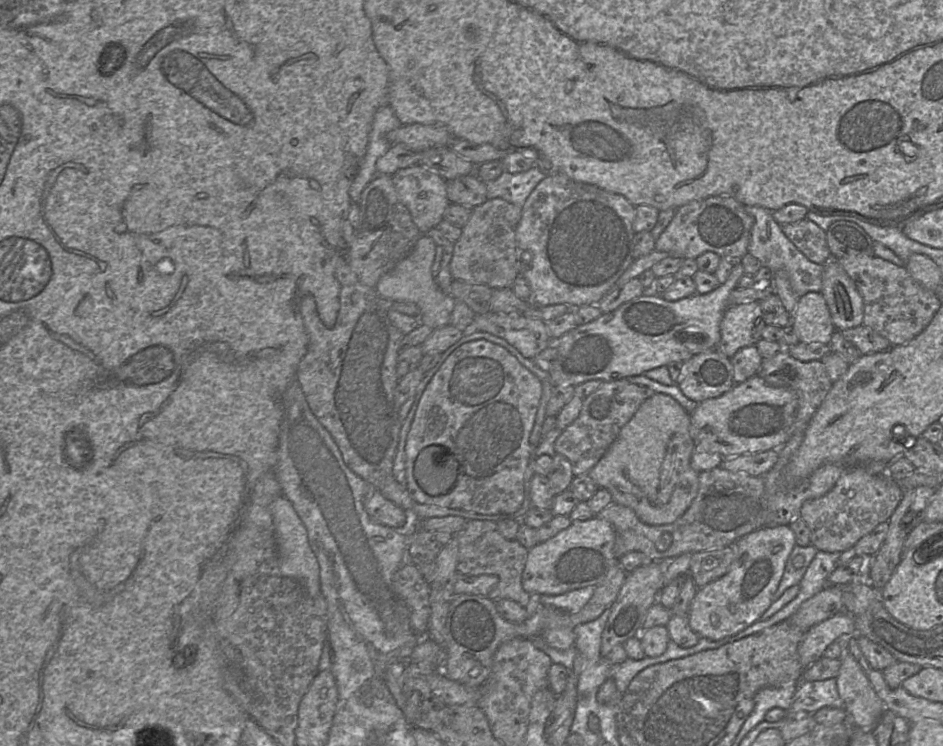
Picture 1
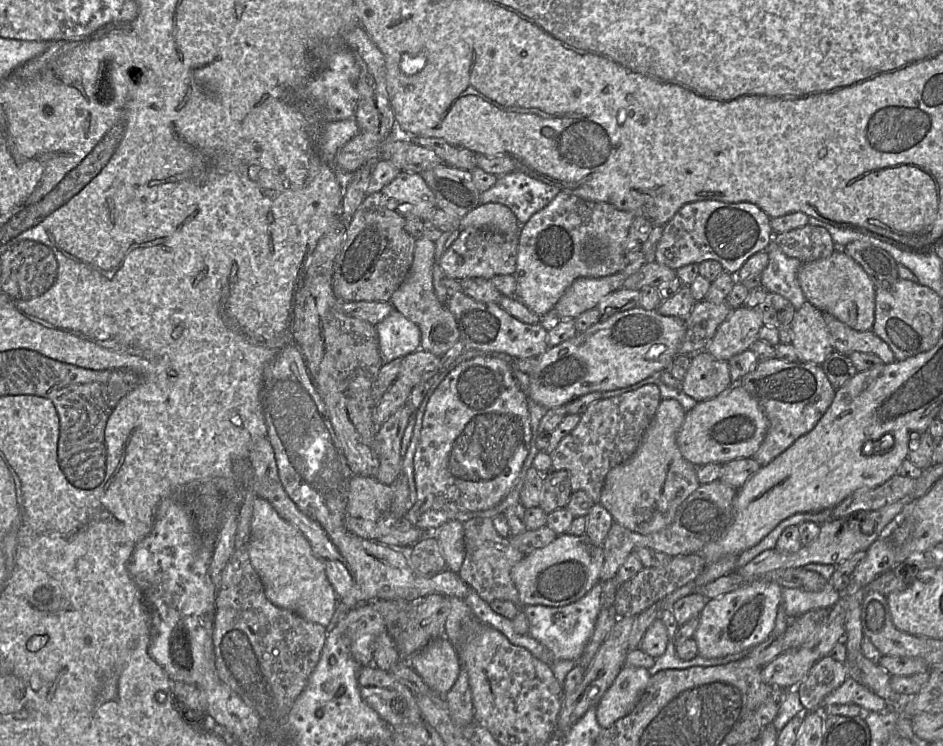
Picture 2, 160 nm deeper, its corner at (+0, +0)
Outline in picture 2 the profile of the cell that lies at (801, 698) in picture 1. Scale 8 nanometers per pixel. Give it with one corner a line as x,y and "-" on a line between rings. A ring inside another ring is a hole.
850,677
839,688
826,696
819,712
822,712
825,706
843,704
856,704
862,708
864,713
882,712
891,706
883,698

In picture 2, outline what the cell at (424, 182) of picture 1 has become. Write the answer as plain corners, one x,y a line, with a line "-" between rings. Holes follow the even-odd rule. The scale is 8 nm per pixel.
400,172
381,192
405,218
417,217
425,221
437,208
435,196
420,173

